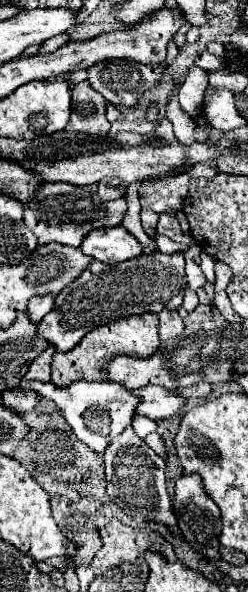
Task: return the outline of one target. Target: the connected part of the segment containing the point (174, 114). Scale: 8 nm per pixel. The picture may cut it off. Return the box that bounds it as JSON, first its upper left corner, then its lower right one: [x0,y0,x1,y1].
[165,95,195,143]

